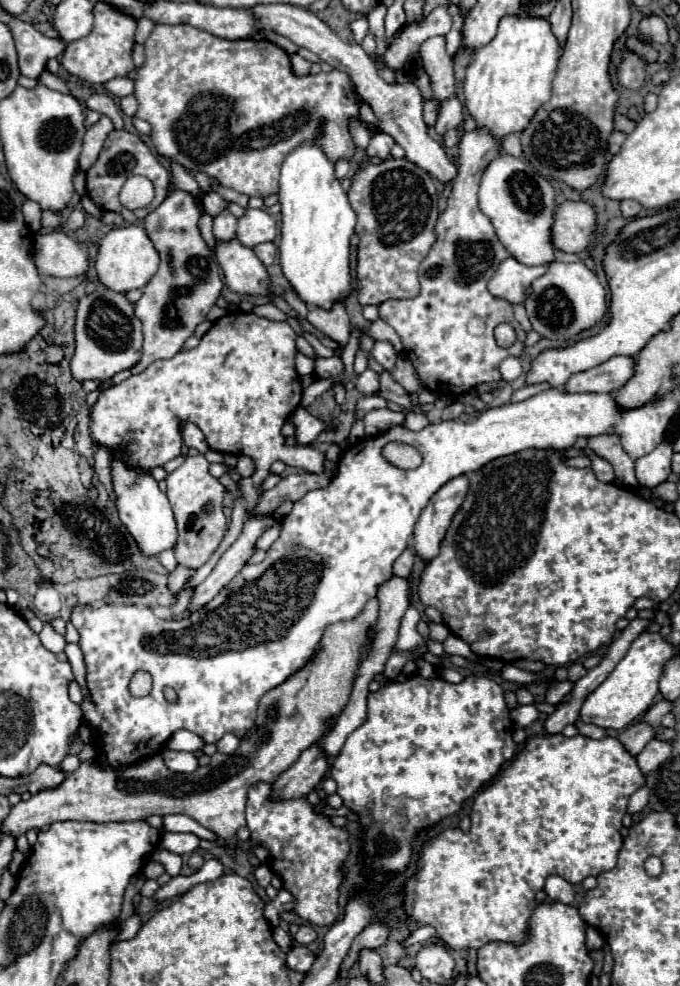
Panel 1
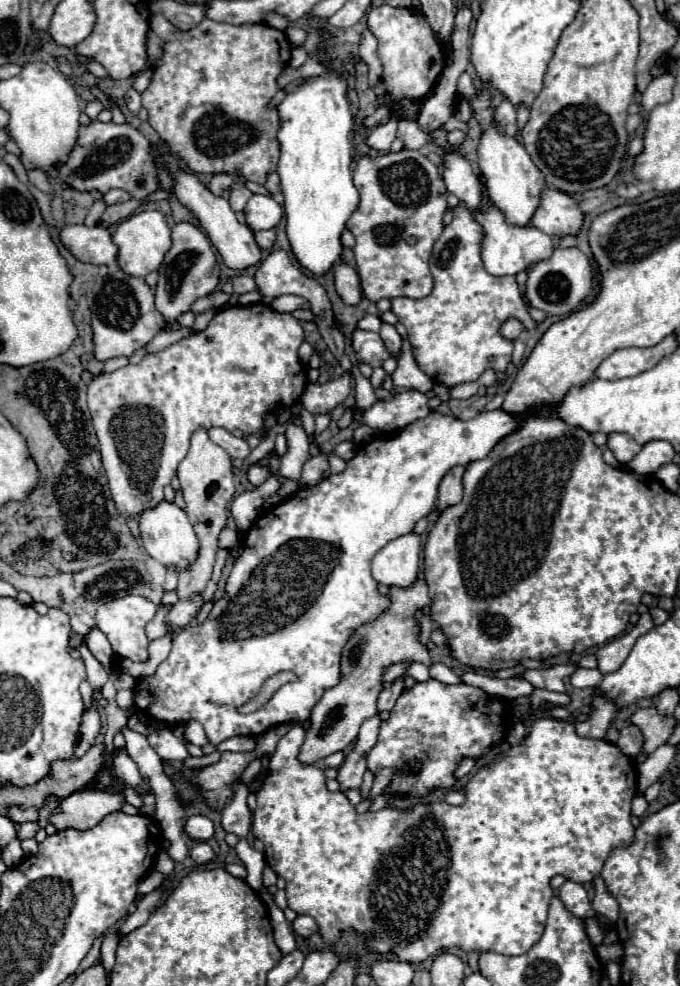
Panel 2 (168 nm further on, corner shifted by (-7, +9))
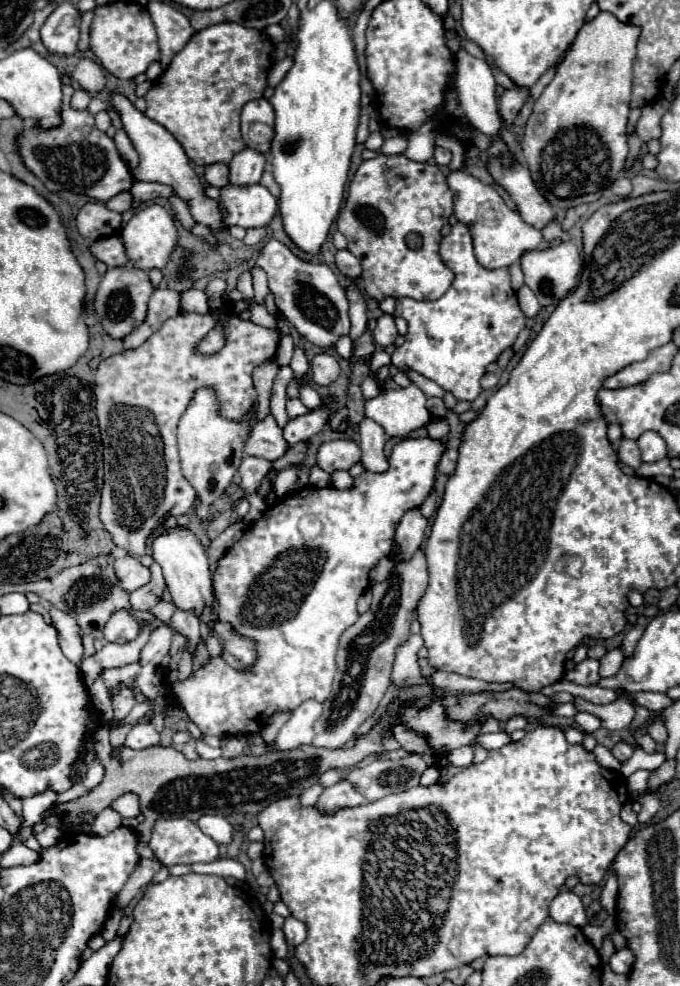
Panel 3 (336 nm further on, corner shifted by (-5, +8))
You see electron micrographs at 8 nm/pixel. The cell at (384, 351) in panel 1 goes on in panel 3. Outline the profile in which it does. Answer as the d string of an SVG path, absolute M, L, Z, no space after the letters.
M391 314L379 316L377 328L373 330L373 336L375 336L377 346L381 346L381 348L391 346L397 340L397 336L399 336L397 328L395 328L395 316L391 316Z

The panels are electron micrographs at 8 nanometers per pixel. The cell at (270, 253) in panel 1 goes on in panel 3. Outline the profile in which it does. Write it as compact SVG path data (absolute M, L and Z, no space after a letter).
M249 228L247 234L245 234L245 238L243 238L243 242L247 246L257 246L265 236L267 236L267 230L265 228Z

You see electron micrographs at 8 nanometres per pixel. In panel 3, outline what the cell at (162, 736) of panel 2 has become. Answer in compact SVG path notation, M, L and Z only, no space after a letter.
M149 722L133 724L133 728L129 730L129 734L125 738L125 746L133 748L133 750L143 750L143 748L155 746L159 742L161 742L161 736L155 732L155 728Z

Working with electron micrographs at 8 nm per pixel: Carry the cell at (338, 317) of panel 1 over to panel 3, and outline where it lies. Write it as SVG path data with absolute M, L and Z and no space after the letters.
M339 250L335 256L335 264L337 264L339 272L351 280L361 276L361 264L349 250Z

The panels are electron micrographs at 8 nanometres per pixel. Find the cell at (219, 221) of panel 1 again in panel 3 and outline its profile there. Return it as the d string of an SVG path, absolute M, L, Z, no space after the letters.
M245 148L239 154L235 154L235 158L231 160L229 168L229 182L231 184L251 184L251 182L259 182L263 168L265 168L267 156L253 150L253 148Z

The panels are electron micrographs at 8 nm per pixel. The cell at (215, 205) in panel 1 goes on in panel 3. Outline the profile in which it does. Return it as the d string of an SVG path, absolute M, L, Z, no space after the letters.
M221 162L209 164L205 168L205 180L207 180L209 186L217 186L217 188L227 186L227 182L229 182L229 166L221 164Z

